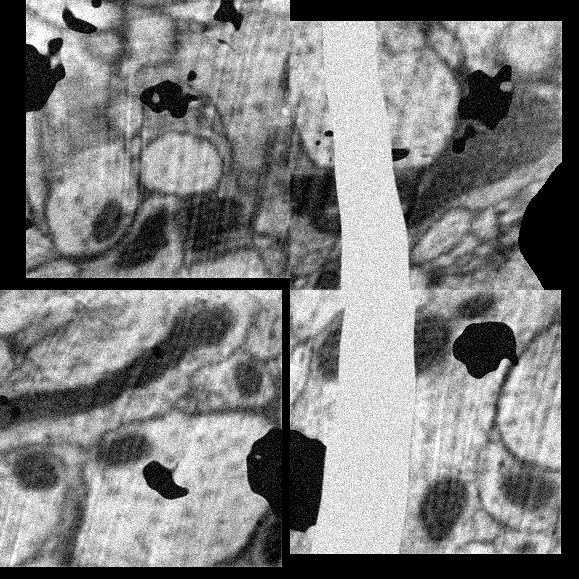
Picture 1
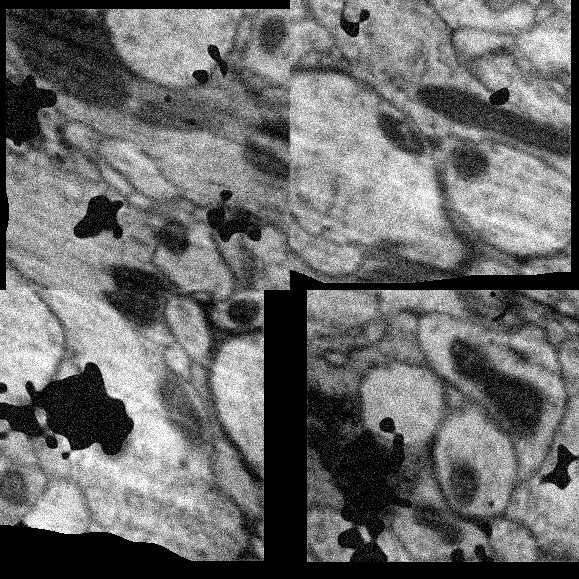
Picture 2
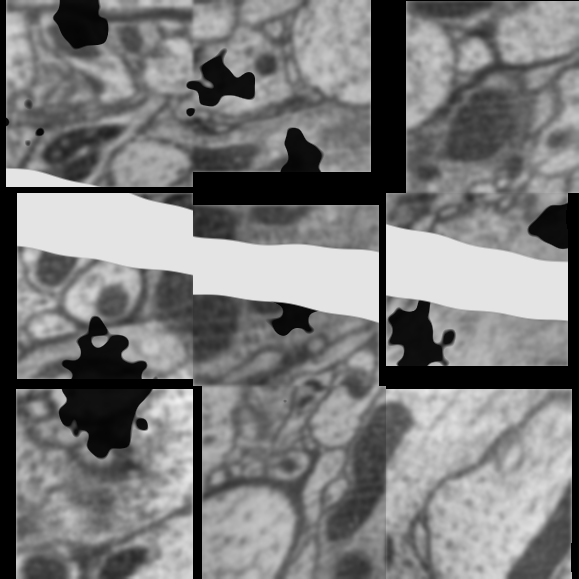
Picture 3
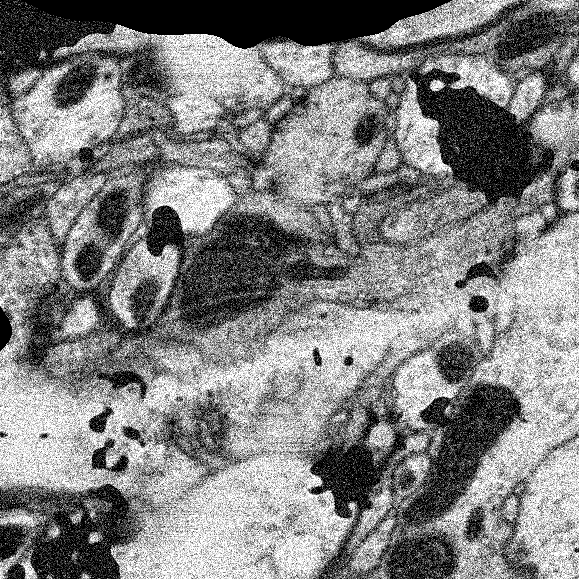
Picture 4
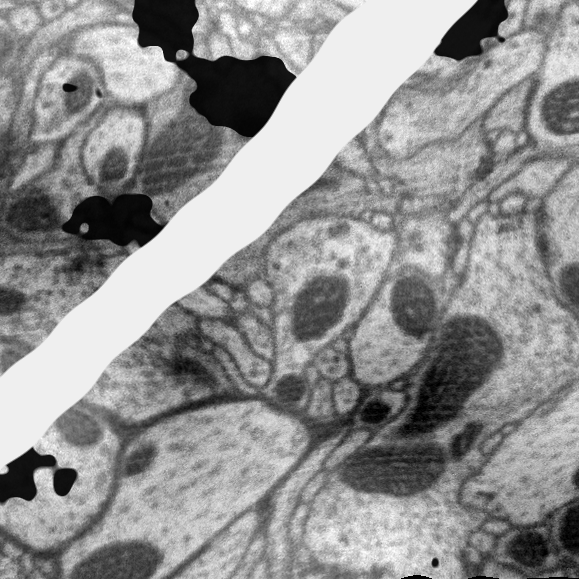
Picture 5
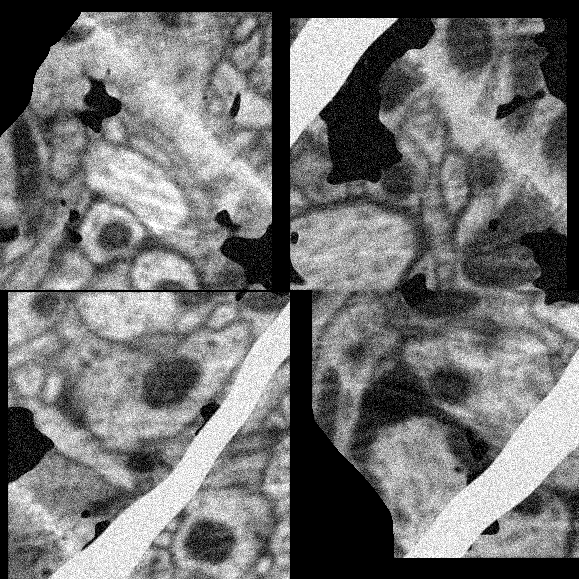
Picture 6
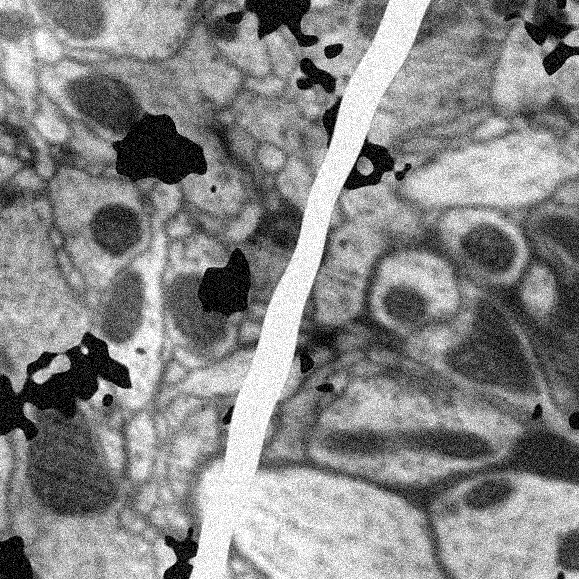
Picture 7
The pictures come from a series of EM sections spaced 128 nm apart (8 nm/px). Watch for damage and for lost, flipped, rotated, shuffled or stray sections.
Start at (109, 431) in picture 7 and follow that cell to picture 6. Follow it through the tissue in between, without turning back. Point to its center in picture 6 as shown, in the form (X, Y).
(474, 216)

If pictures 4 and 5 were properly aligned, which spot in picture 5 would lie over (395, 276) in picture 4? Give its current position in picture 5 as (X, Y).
(394, 182)

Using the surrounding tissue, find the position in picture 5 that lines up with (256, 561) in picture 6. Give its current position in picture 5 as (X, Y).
(459, 276)

